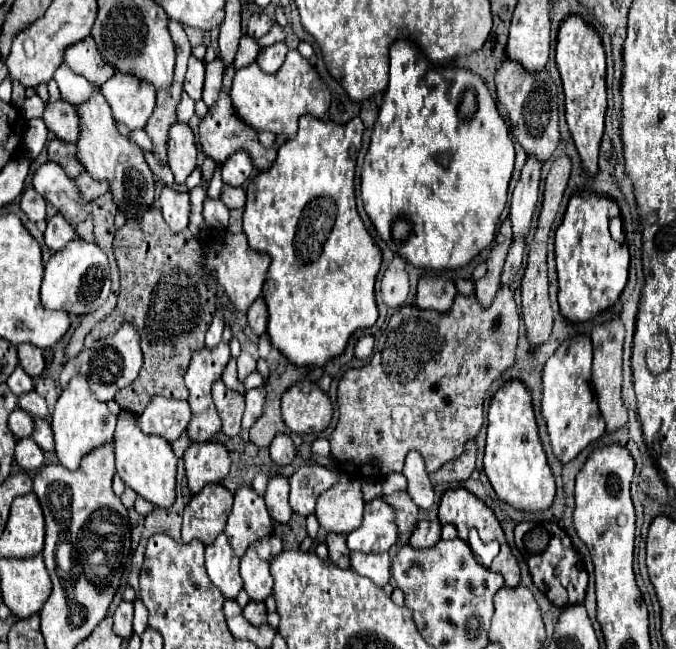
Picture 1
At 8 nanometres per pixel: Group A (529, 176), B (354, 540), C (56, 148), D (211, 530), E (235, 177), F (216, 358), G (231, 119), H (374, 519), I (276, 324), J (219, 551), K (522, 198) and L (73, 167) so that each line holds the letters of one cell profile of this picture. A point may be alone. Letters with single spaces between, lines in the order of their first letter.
A K
B H
C L
D
E
F
G
I
J

